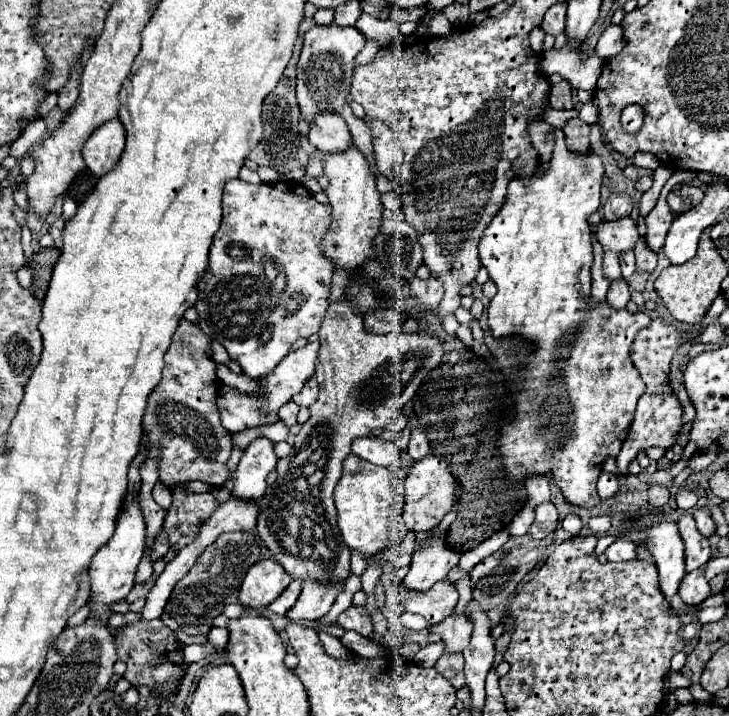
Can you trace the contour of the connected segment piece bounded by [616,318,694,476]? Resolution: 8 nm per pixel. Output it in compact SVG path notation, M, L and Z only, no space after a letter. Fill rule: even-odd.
M654 318L646 328L642 328L632 344L632 362L634 366L640 370L642 380L646 384L646 392L638 402L636 408L636 416L632 422L632 428L628 432L628 438L622 446L622 452L616 458L616 464L622 472L622 476L628 476L628 464L636 458L636 454L642 448L650 448L650 446L662 446L662 448L672 448L676 444L676 436L682 430L684 422L682 422L682 404L678 400L678 396L674 394L672 388L672 380L670 380L670 360L676 354L678 346L682 346L684 342L692 340L694 332L686 332L686 330L678 330L674 324L662 320L662 318Z

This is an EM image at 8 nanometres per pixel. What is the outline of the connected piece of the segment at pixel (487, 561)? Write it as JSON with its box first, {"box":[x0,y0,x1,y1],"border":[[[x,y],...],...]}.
{"box":[470,534,552,612],"border":[[[524,534],[520,538],[510,538],[498,552],[494,552],[492,556],[484,558],[480,564],[474,566],[472,574],[470,574],[470,586],[472,586],[472,594],[474,594],[474,600],[480,604],[480,608],[484,612],[492,610],[494,606],[506,602],[516,586],[522,582],[522,578],[536,566],[540,564],[540,560],[544,558],[546,554],[546,548],[552,544],[552,534],[548,538],[544,538],[542,542],[540,540],[534,540],[532,536]]]}

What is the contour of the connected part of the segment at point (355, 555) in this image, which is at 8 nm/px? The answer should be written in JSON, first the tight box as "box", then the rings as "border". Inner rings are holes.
{"box":[351,551,368,576],"border":[[[351,551],[351,572],[361,576],[368,566],[368,560],[362,557],[360,552]]]}

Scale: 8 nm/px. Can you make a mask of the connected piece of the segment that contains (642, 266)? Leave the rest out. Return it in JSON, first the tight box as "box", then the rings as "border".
{"box":[634,220,658,272],"border":[[[638,220],[638,230],[640,230],[640,240],[636,242],[636,248],[634,248],[634,252],[636,252],[636,268],[640,272],[652,272],[654,266],[656,266],[658,254],[652,252],[648,246],[644,246],[646,244],[646,240],[644,240],[644,236],[646,236],[644,220]]]}

